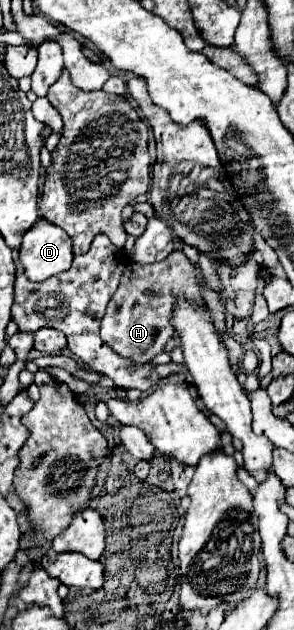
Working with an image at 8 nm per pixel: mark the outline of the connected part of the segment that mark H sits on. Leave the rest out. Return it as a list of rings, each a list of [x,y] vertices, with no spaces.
[[[174,251],[164,261],[152,265],[130,263],[126,265],[120,285],[108,303],[106,315],[102,317],[100,337],[118,355],[148,363],[158,353],[162,353],[166,349],[166,343],[176,335],[176,329],[172,327],[172,309],[178,297],[186,297],[196,307],[206,309],[208,315],[214,315],[204,299],[204,289],[208,289],[208,283],[202,269],[194,261],[190,261],[184,251]]]

